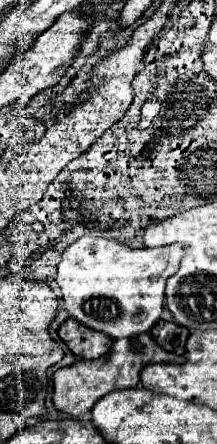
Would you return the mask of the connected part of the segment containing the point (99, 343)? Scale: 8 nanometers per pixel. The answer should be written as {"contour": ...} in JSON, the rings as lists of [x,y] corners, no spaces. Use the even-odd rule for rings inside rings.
{"contour":[[[73,318],[65,320],[59,326],[59,338],[69,346],[69,350],[77,358],[85,358],[85,360],[107,354],[111,348],[111,342],[113,342],[109,336],[105,336],[97,330],[91,330]]]}

